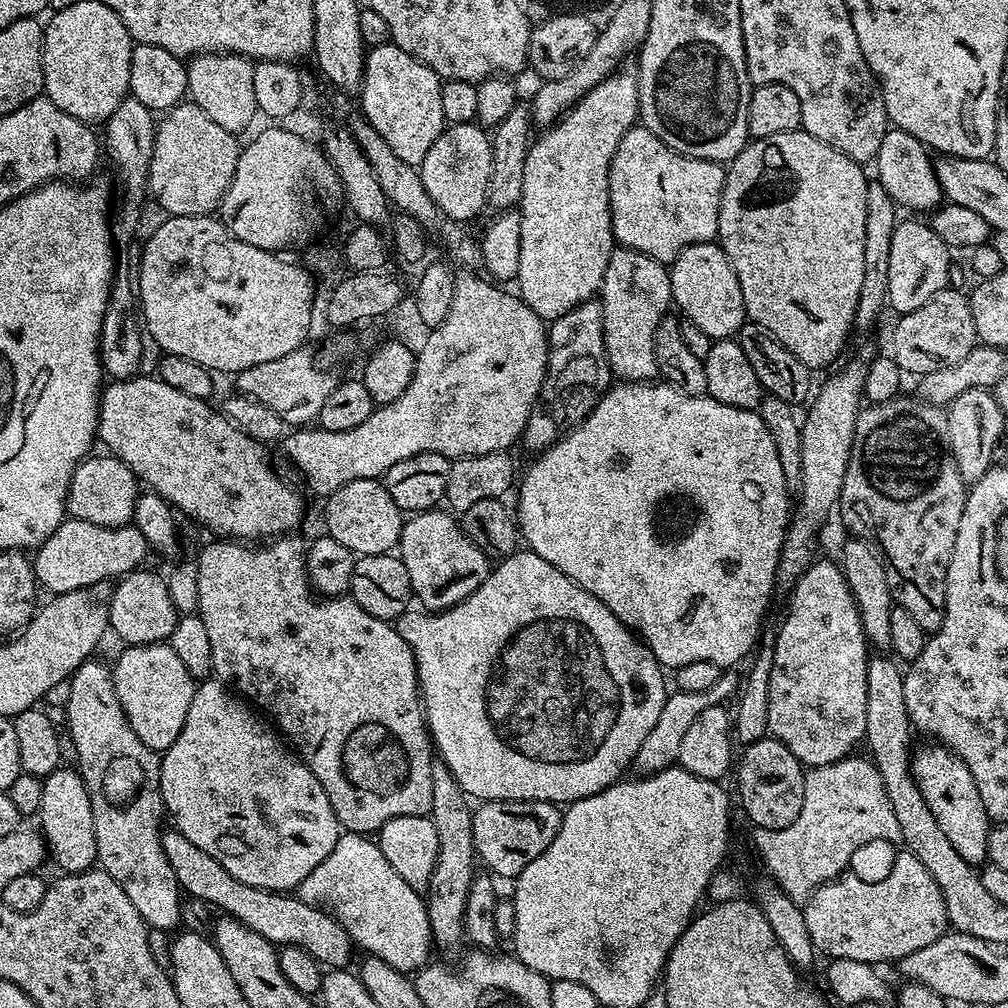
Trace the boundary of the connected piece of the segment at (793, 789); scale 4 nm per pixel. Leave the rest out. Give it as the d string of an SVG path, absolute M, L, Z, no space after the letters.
M765 738L756 740L754 743L747 745L743 749L744 753L739 753L738 763L734 768L734 776L736 772L736 792L740 795L740 804L744 807L744 812L753 820L753 825L756 828L769 828L770 830L782 830L786 826L790 826L790 822L794 822L794 818L798 818L799 812L802 810L802 798L804 797L804 773L805 769L802 767L798 758L794 758L794 754L790 754L790 750L786 750L786 746L781 740L775 738Z

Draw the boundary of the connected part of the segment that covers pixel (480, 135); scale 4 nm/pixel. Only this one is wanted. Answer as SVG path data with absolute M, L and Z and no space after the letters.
M479 123L449 124L430 146L426 158L418 165L426 193L444 216L457 222L467 222L484 210L488 201L488 183L492 169L492 141Z

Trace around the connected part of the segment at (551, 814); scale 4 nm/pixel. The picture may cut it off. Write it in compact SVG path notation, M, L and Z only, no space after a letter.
M537 800L483 801L472 814L473 846L479 863L481 865L484 863L489 868L485 869L496 878L519 876L525 866L534 862L534 858L538 858L538 854L542 854L542 850L546 850L546 846L550 846L550 842L554 842L554 834L558 834L560 829L561 815L561 809L550 802L538 802Z

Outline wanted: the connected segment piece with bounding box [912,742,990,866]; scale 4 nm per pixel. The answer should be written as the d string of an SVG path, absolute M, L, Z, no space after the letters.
M928 742L925 748L917 747L912 757L912 773L922 798L926 798L926 806L934 810L934 818L938 827L945 832L946 838L962 854L966 863L980 866L987 861L986 842L990 831L990 821L986 814L986 806L982 806L982 794L978 794L978 786L974 782L974 774L966 770L966 762L958 758L955 752L939 742Z

